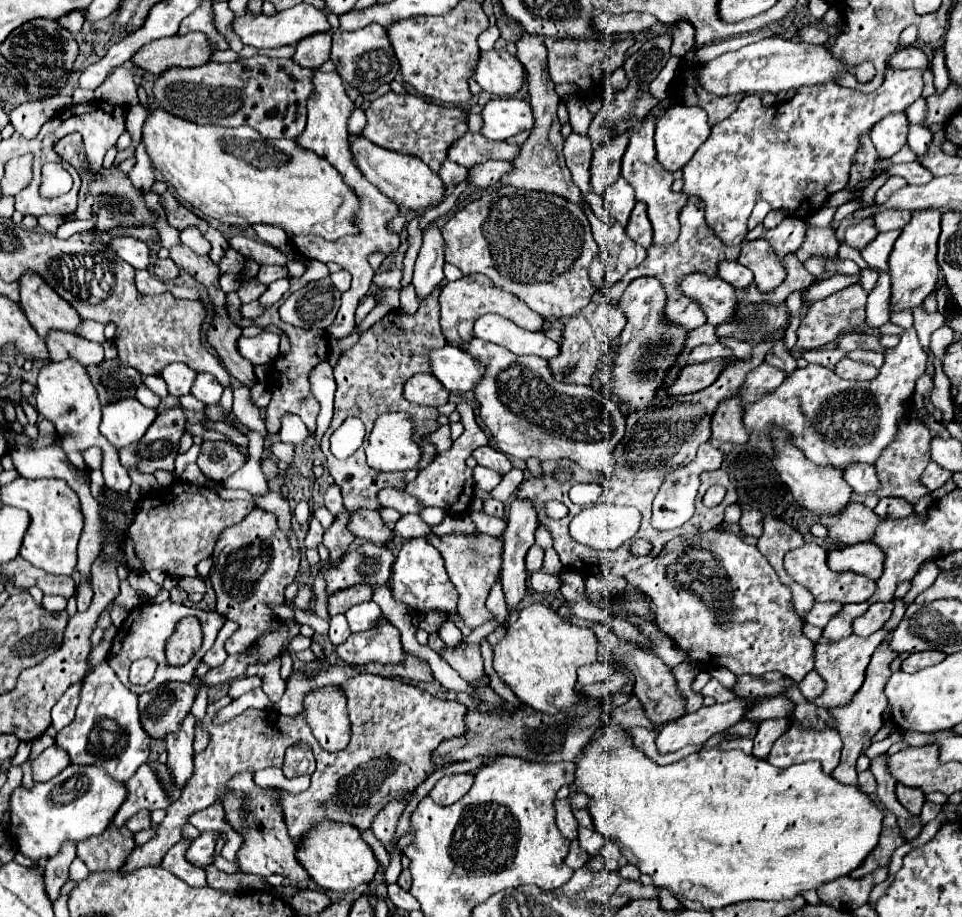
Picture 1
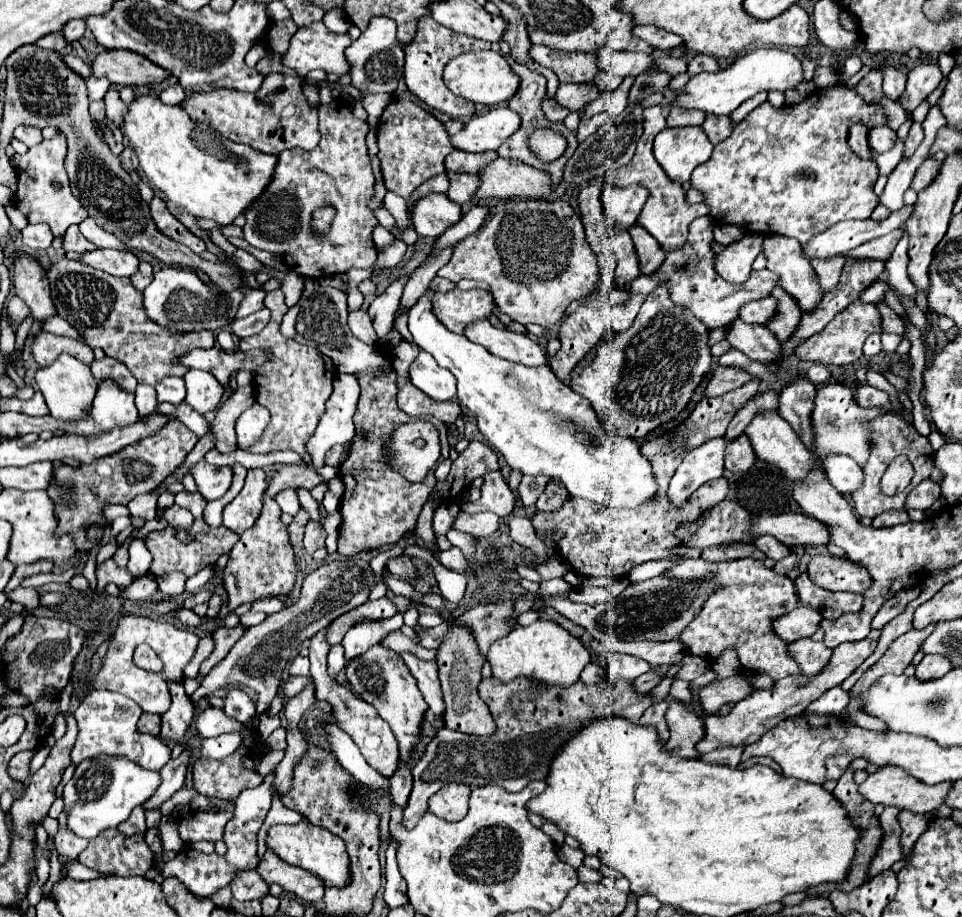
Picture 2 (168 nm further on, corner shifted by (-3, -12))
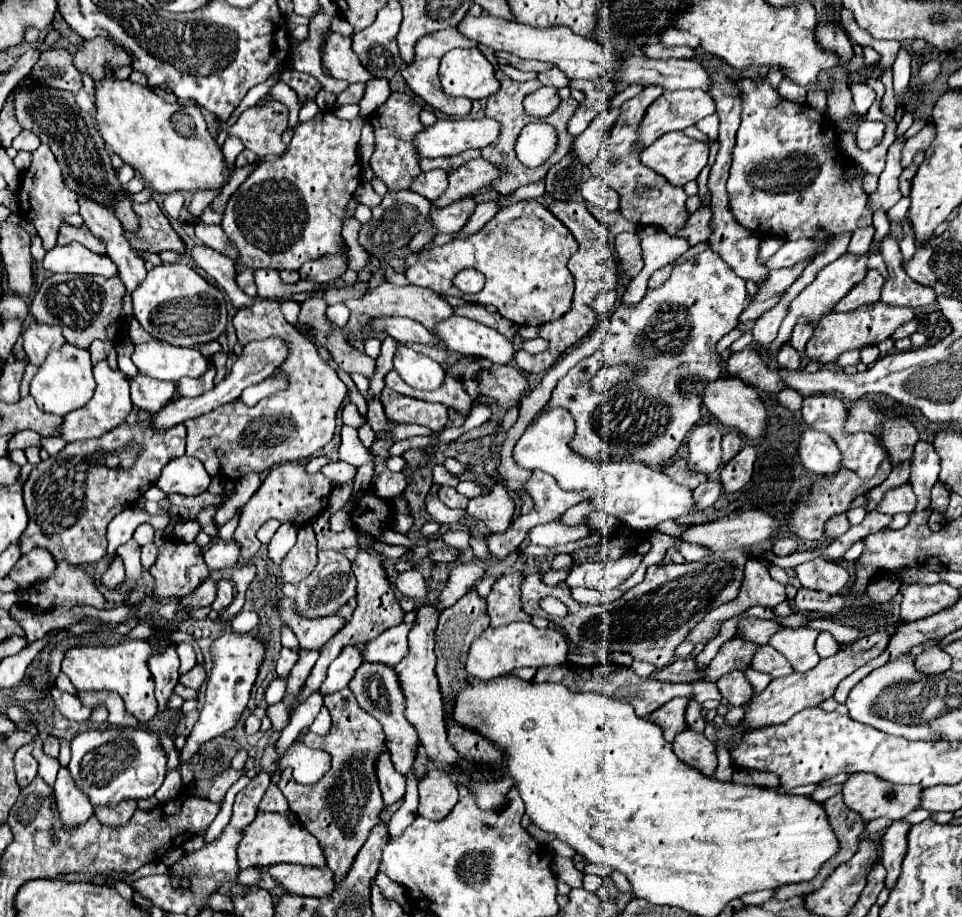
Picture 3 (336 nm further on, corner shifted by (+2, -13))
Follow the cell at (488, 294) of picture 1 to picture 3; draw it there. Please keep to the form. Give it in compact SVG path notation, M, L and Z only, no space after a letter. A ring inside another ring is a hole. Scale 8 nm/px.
M389 280L381 282L377 288L365 292L361 298L353 298L347 300L345 306L353 312L353 314L363 314L367 318L373 316L407 316L413 318L417 322L421 322L425 328L433 328L437 322L449 318L453 314L453 308L433 290L429 288L421 288L421 286L395 286Z

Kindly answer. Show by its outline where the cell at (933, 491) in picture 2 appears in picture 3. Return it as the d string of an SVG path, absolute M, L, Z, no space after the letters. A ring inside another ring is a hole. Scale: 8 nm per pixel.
M903 484L903 486L895 488L895 490L889 490L889 492L883 496L883 500L879 502L877 510L883 512L883 514L889 514L889 516L893 516L893 514L897 514L897 512L907 512L907 514L911 514L913 508L915 508L915 502L917 502L917 498L915 498L915 494L913 494L911 484Z

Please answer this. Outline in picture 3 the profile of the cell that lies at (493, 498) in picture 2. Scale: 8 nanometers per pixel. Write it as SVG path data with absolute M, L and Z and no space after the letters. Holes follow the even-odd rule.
M495 484L489 494L471 498L467 506L467 514L477 520L483 520L491 534L503 534L511 526L513 512L515 504L503 484Z

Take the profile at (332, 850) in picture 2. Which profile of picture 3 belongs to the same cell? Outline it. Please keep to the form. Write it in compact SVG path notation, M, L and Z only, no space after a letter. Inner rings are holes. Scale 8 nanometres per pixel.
M257 810L255 820L243 828L243 838L237 846L237 862L239 870L245 868L267 868L273 864L303 864L303 866L325 866L323 852L319 848L319 842L309 834L301 824L291 822L283 814L273 814L273 812L263 812Z

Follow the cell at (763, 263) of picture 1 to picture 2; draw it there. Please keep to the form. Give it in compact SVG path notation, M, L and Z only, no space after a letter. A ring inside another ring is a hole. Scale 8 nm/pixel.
M776 285L776 289L772 289L772 297L776 297L776 301L780 301L780 313L776 313L776 317L772 317L772 323L768 323L766 327L780 341L786 341L794 333L802 311L796 305L796 299L792 295L788 295L784 289L780 289L778 285Z

